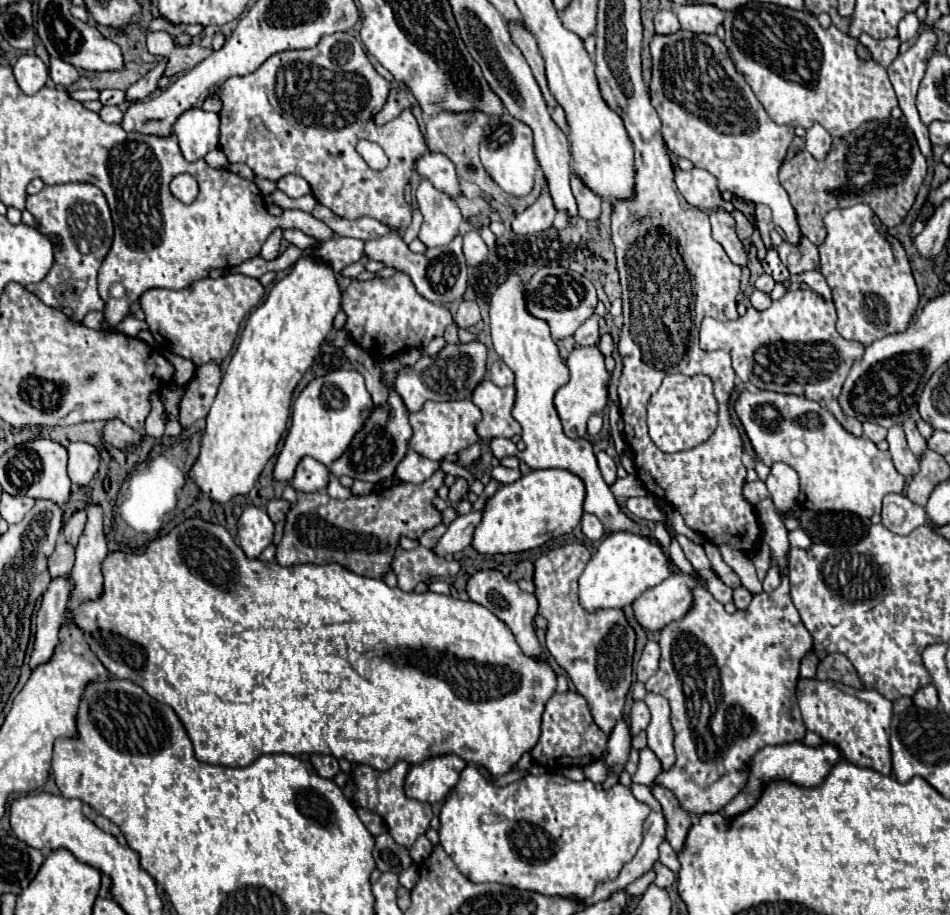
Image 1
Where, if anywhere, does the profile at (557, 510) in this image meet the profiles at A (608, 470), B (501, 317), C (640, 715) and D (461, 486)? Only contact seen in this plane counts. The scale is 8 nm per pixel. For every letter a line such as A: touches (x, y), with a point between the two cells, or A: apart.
A: apart
B: touches (572, 473)
C: apart
D: apart

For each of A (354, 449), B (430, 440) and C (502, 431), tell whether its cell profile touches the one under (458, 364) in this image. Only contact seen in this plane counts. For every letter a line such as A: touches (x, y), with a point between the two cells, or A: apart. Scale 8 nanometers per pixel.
A: touches (400, 397)
B: touches (439, 400)
C: touches (476, 385)

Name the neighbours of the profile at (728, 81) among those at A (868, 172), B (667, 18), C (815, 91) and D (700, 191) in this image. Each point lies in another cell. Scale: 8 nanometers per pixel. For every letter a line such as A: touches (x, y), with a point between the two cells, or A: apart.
A: touches (789, 198)
B: touches (667, 34)
C: touches (752, 89)
D: touches (712, 175)

